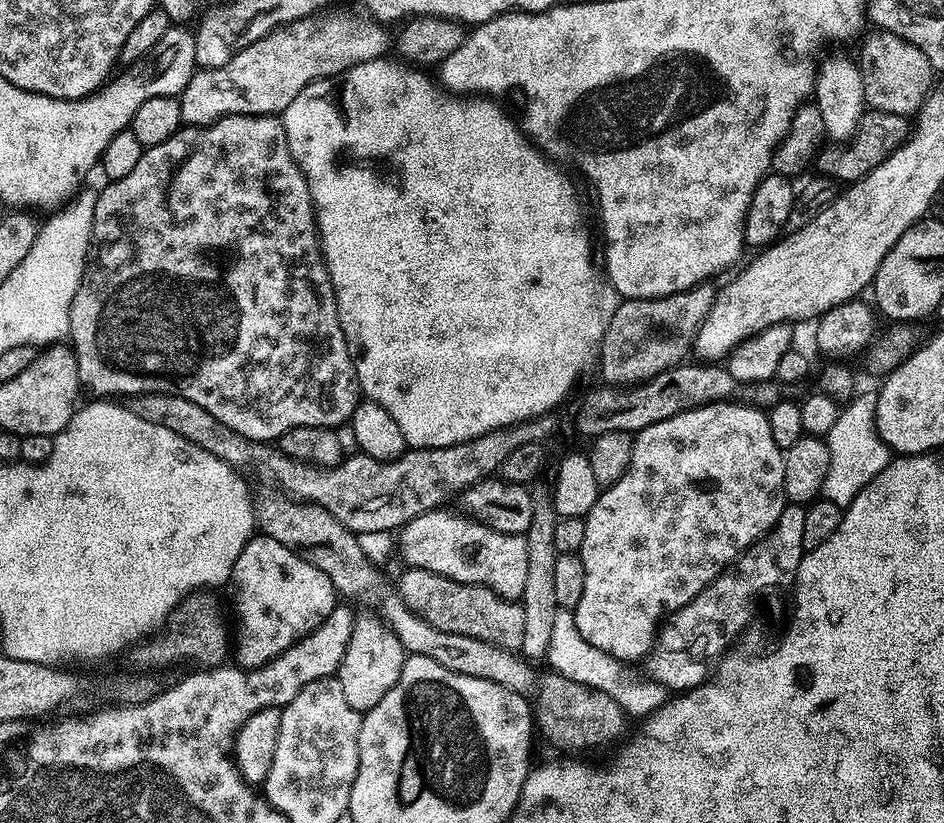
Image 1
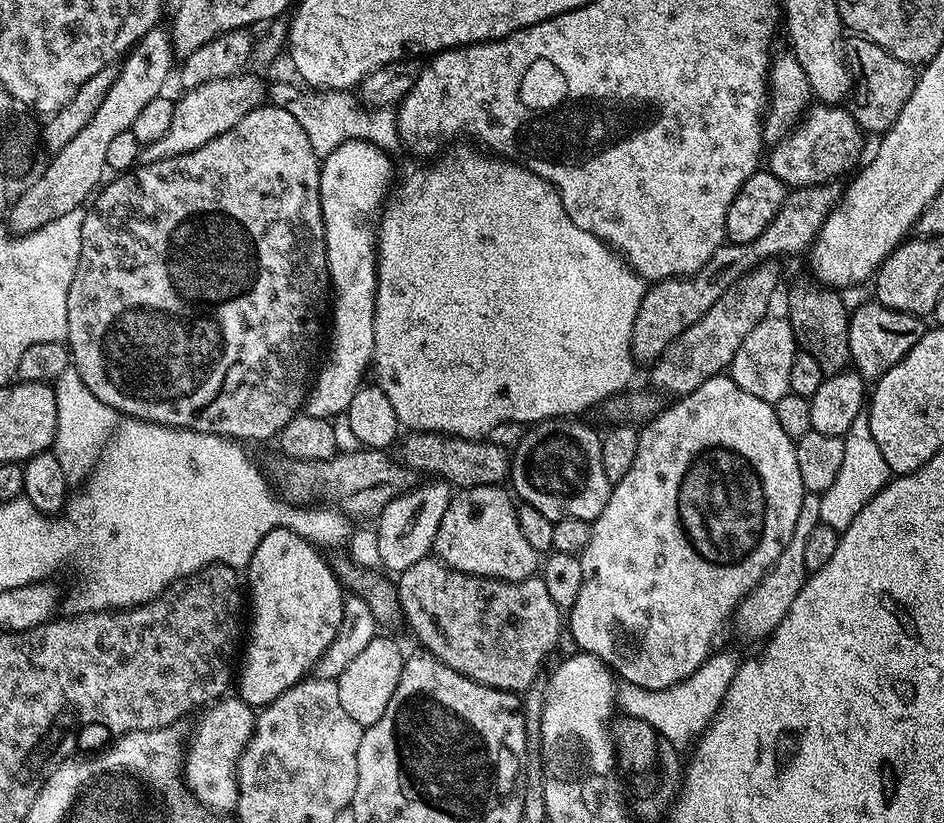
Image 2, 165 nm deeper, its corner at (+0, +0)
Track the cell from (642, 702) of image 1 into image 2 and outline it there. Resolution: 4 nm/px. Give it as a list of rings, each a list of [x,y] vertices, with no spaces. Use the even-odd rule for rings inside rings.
[[[713,651],[708,661],[698,666],[690,678],[662,690],[648,690],[642,686],[621,683],[616,690],[619,711],[646,722],[646,726],[654,726],[654,730],[658,730],[658,734],[662,734],[662,738],[666,738],[666,742],[678,750],[691,749],[708,729],[708,723],[716,717],[716,711],[726,698],[726,690],[730,690],[730,682],[741,666],[741,661],[736,660],[734,653],[720,651]]]

